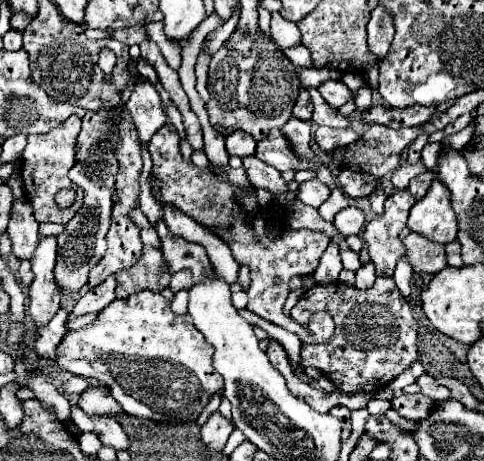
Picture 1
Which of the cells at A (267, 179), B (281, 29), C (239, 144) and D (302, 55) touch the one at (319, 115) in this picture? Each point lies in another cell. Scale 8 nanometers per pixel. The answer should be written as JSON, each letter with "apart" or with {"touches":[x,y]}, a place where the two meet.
{"A":"apart","B":"apart","C":"apart","D":"apart"}

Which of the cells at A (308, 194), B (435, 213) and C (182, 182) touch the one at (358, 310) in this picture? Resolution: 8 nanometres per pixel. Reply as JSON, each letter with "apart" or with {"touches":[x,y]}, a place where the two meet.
{"A":"apart","B":"apart","C":{"touches":[309,320]}}

